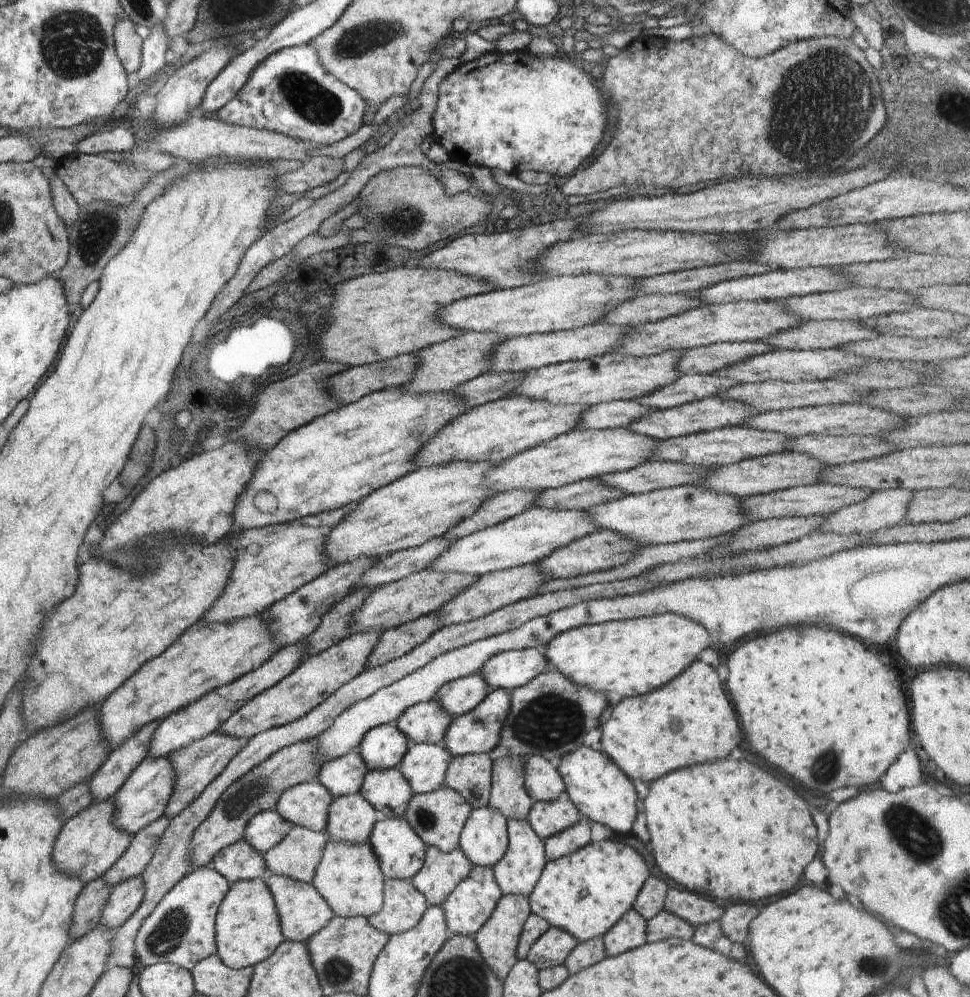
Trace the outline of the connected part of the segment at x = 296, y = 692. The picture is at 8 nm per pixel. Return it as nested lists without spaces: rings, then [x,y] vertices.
[[[381,629],[351,634],[321,654],[308,656],[283,680],[269,690],[262,692],[236,710],[217,730],[220,735],[234,739],[252,739],[263,731],[280,727],[305,716],[317,705],[328,699],[340,686],[353,680],[366,670],[365,663],[376,647]]]

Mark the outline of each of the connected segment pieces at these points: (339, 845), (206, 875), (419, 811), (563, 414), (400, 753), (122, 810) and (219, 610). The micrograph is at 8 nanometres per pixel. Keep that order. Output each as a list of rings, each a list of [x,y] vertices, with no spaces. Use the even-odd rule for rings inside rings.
[[[329,839],[311,884],[326,900],[335,916],[356,917],[361,915],[368,918],[383,908],[385,880],[370,840],[366,843],[353,844]]]
[[[211,865],[184,876],[144,920],[135,941],[137,960],[145,967],[173,963],[192,971],[200,960],[217,954],[215,919],[231,884]]]
[[[444,786],[430,793],[414,793],[404,814],[410,827],[427,845],[435,845],[444,853],[459,848],[459,839],[473,807],[456,790]]]
[[[510,395],[486,404],[471,407],[468,412],[448,422],[434,438],[430,438],[422,450],[414,456],[417,467],[440,466],[456,460],[468,462],[500,462],[515,454],[522,454],[540,446],[561,434],[576,431],[580,416],[588,406],[580,404],[552,404],[548,400],[530,400],[524,396]]]
[[[395,722],[372,728],[364,736],[358,750],[369,770],[388,769],[400,766],[410,746],[411,742]]]
[[[167,757],[158,759],[147,758],[132,772],[130,779],[123,785],[123,789],[114,797],[115,826],[128,835],[136,835],[145,827],[155,823],[165,814],[170,796],[173,792],[175,771]]]
[[[356,503],[284,524],[244,529],[236,534],[236,538],[230,540],[236,548],[230,580],[221,596],[203,615],[202,621],[210,625],[232,623],[234,620],[260,615],[276,602],[330,570],[334,562],[326,554],[326,538],[354,508]]]

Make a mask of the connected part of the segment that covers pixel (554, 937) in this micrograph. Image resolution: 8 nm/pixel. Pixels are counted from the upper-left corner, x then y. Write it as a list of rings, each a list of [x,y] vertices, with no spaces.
[[[550,927],[530,948],[527,960],[540,972],[543,969],[564,965],[579,943],[568,932]]]

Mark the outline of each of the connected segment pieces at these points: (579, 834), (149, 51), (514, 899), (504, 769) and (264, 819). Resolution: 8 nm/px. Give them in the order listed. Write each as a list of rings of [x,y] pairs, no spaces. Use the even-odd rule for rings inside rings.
[[[580,818],[576,825],[550,835],[545,841],[546,863],[554,863],[561,857],[574,855],[588,844],[591,844],[590,828],[586,818]]]
[[[162,24],[152,26],[150,36],[142,42],[141,65],[138,72],[133,74],[134,85],[139,82],[151,82],[155,79],[154,76],[166,66],[164,54],[169,49],[169,43],[170,38],[164,32],[164,26]]]
[[[514,893],[504,894],[498,902],[490,919],[474,935],[475,944],[486,965],[496,974],[500,981],[504,981],[516,964],[516,950],[526,920],[531,916],[529,898]]]
[[[503,757],[493,762],[493,780],[490,792],[489,804],[491,808],[503,813],[510,819],[526,821],[536,802],[528,795],[524,785],[525,762],[524,757]]]
[[[263,811],[249,821],[243,840],[264,855],[282,842],[292,828],[293,825],[277,811]]]

